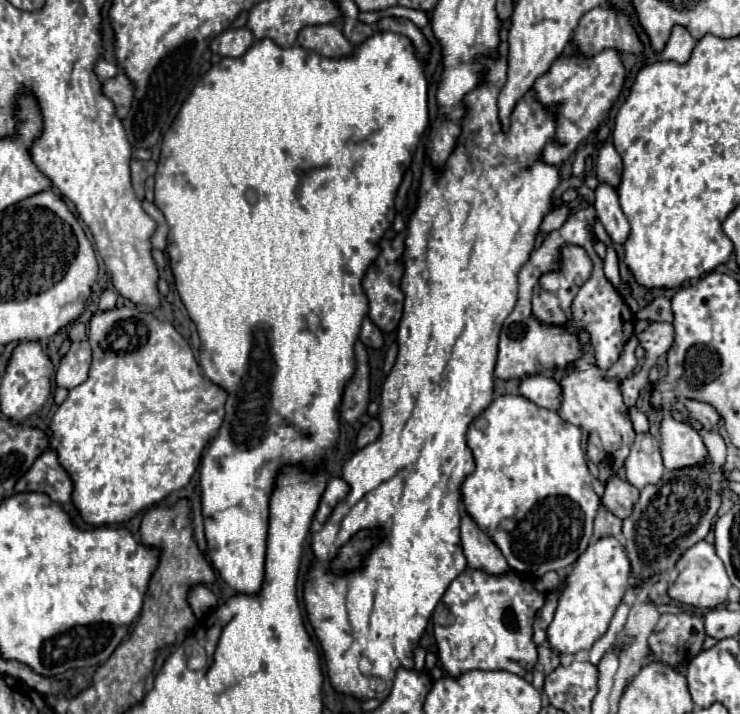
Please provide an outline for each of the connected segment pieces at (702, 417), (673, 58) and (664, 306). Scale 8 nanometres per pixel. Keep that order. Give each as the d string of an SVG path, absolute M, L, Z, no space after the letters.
M686 400L686 408L688 408L690 416L694 420L698 420L706 430L716 430L718 428L720 416L718 416L718 412L710 404L700 402L700 400Z
M674 26L670 40L662 50L662 58L676 64L686 64L694 46L696 46L696 40L690 36L690 32L684 26Z
M664 296L654 298L654 302L650 306L646 306L644 310L640 310L636 314L638 318L650 318L654 322L672 322L674 320L674 312L670 308L670 300Z

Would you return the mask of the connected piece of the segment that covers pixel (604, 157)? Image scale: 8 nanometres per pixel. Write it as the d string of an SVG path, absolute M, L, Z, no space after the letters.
M604 142L602 148L598 150L596 176L598 176L600 182L608 182L610 186L618 188L620 174L622 174L622 158L616 152L616 148L614 148L612 142Z

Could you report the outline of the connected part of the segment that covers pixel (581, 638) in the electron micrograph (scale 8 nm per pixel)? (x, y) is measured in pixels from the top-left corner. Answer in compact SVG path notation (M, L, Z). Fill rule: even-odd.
M604 536L590 544L564 576L558 608L546 632L550 646L556 652L568 654L576 654L578 650L590 650L592 644L608 630L608 624L630 586L628 576L630 564L624 554L624 546L618 538Z

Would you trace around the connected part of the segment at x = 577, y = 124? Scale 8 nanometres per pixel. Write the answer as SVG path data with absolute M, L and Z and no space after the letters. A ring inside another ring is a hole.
M604 50L604 54L588 58L588 62L580 62L580 58L566 56L558 58L552 68L534 84L536 100L554 114L556 122L556 136L552 142L546 144L540 158L552 166L564 166L564 162L574 154L578 144L602 124L608 110L612 108L612 102L618 98L622 84L624 66L614 50Z

